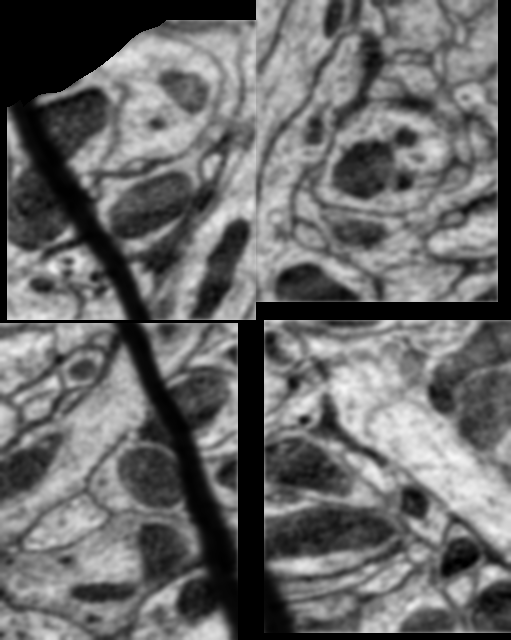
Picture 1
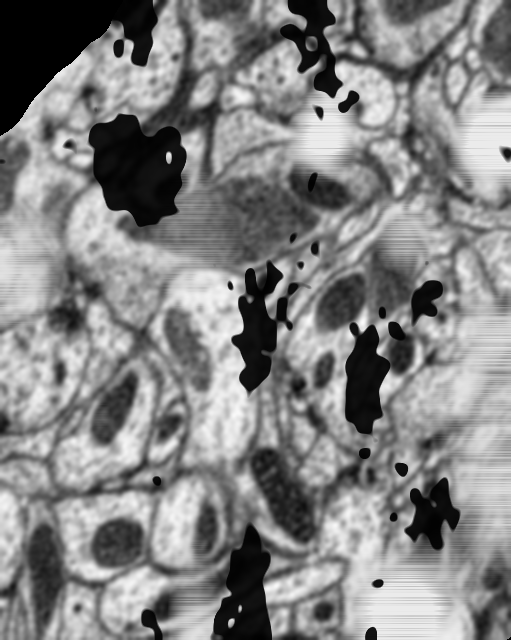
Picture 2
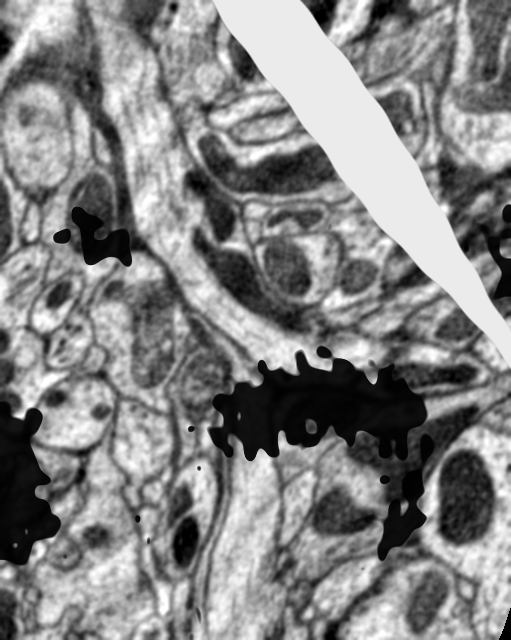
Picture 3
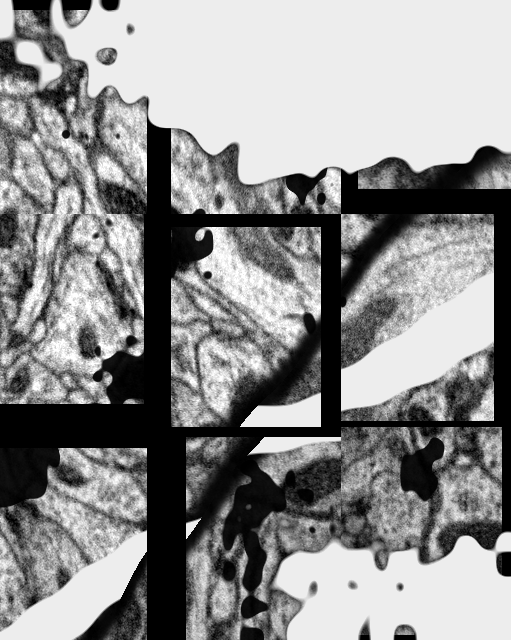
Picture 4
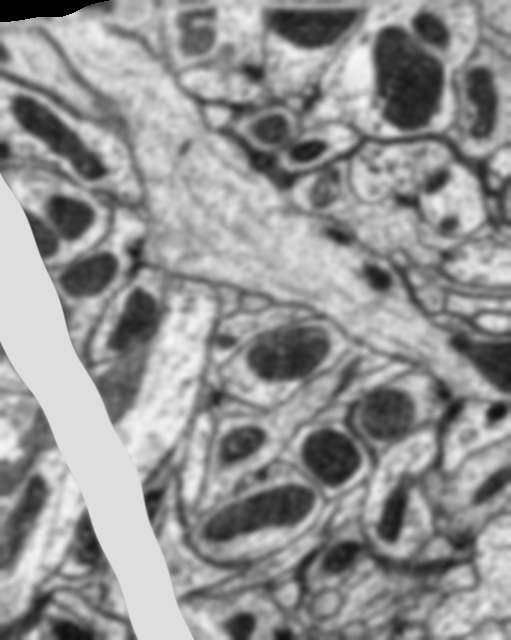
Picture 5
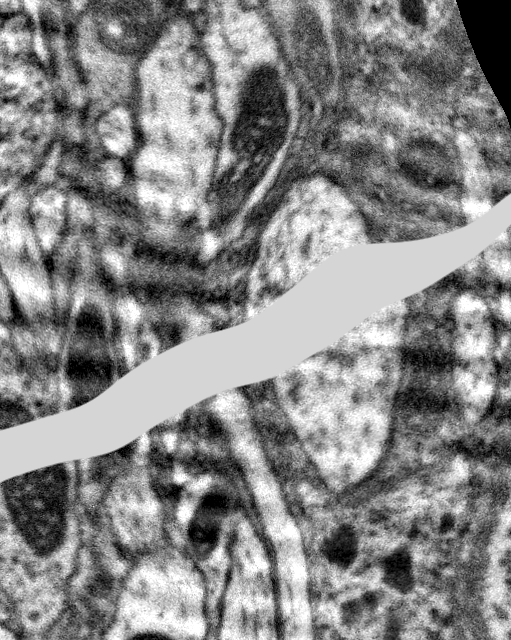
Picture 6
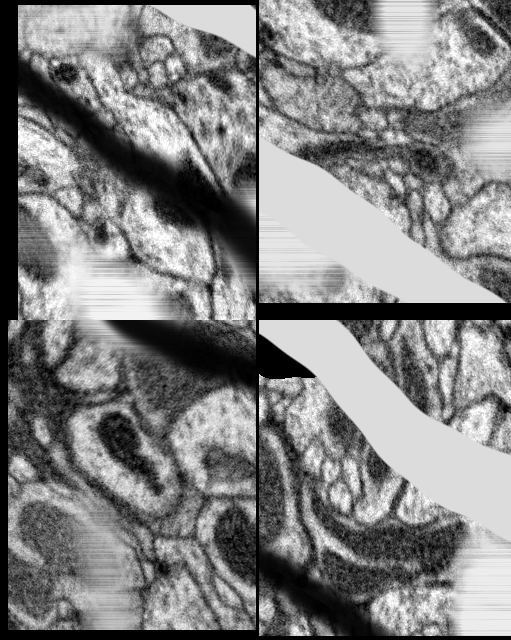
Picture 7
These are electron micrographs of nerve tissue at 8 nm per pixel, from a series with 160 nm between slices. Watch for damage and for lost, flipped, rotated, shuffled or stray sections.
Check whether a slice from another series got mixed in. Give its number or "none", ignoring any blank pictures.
6

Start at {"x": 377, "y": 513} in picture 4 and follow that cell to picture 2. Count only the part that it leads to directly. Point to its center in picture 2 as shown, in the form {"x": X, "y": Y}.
{"x": 278, "y": 75}

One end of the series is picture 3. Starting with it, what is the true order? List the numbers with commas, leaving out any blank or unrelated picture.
3, 1, 5, 4, 2, 7

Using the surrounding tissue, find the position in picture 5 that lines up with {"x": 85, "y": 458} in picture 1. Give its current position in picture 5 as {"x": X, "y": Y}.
{"x": 449, "y": 375}

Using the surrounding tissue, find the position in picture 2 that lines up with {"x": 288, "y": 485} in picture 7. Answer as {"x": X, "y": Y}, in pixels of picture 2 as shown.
{"x": 443, "y": 9}

